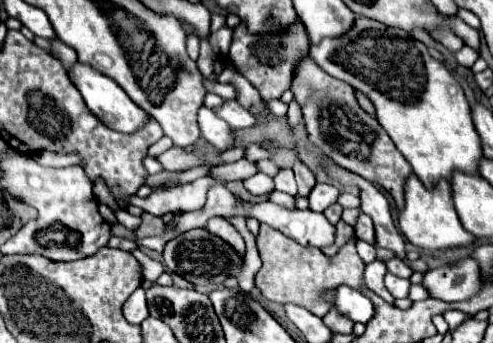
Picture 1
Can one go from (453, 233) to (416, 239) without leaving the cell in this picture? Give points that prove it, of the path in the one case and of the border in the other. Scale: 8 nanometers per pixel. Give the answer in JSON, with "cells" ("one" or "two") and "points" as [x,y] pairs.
{"cells":"one","points":[[431,243]]}

